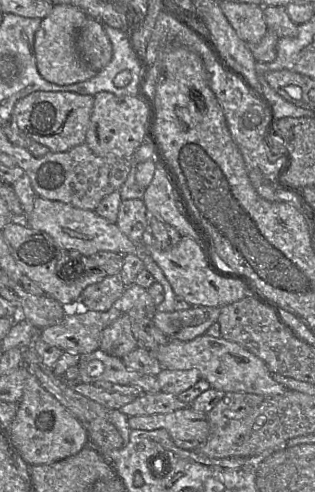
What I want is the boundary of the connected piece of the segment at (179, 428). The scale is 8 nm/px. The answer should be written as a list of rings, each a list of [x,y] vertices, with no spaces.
[[[190,407],[170,413],[128,417],[131,429],[165,429],[176,446],[194,450],[204,443],[209,434],[206,414],[196,412]]]

